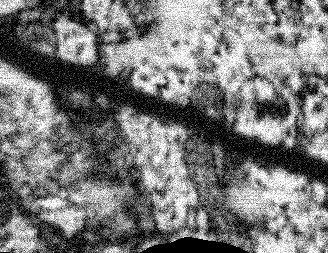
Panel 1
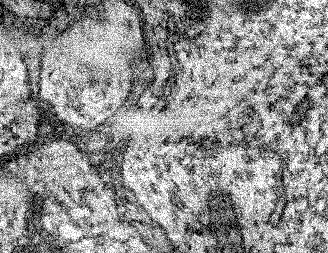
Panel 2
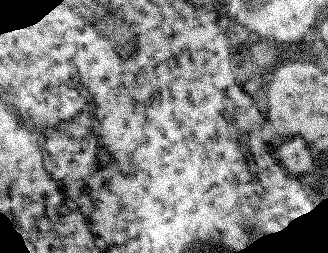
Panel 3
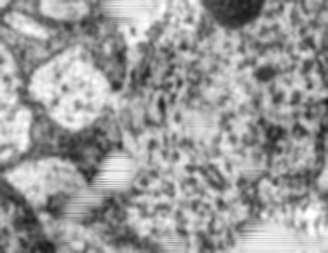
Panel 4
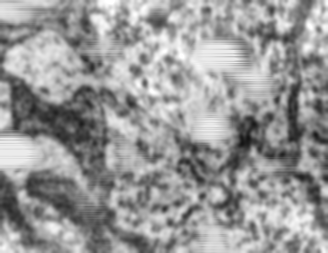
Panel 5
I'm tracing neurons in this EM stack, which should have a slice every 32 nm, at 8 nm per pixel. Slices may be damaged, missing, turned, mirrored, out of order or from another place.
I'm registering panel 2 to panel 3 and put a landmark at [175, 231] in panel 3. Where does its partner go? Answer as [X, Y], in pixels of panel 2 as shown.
[264, 29]

